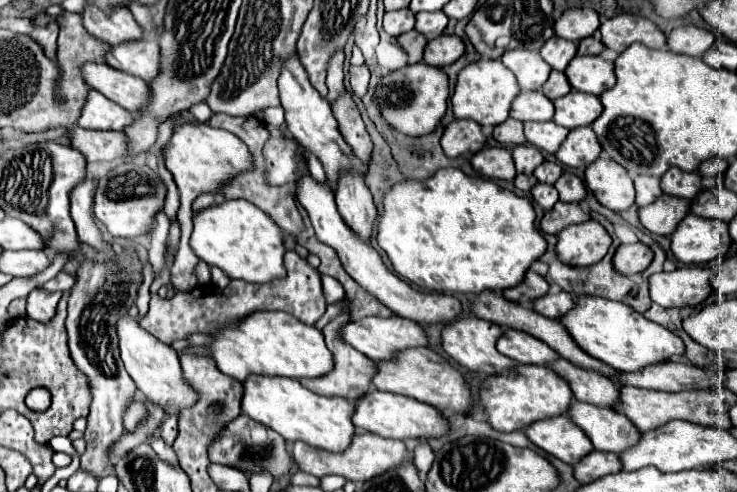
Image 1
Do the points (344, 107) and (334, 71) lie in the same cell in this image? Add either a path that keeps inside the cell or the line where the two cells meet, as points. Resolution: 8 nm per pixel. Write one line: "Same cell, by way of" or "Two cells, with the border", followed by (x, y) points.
Two cells, with the border (331, 106), (336, 102), (336, 99), (338, 99), (338, 97), (341, 97), (346, 91)

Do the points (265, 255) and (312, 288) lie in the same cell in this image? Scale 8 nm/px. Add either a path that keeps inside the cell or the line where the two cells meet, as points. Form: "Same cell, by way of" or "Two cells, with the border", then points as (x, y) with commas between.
Two cells, with the border (231, 280), (243, 279), (248, 283), (266, 284), (274, 279), (285, 277), (287, 271), (284, 267), (283, 258), (287, 250)

